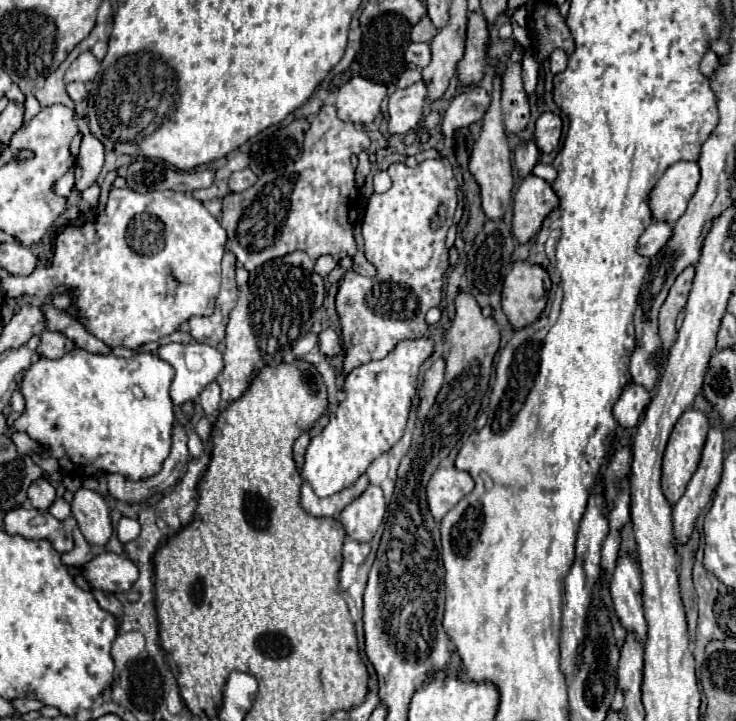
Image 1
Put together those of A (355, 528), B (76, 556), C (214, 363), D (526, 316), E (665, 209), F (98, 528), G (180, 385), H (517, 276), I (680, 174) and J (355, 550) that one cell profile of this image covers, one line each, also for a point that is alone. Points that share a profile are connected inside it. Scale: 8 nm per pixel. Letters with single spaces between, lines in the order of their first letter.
A
B
C G
D H
E I
F
J

